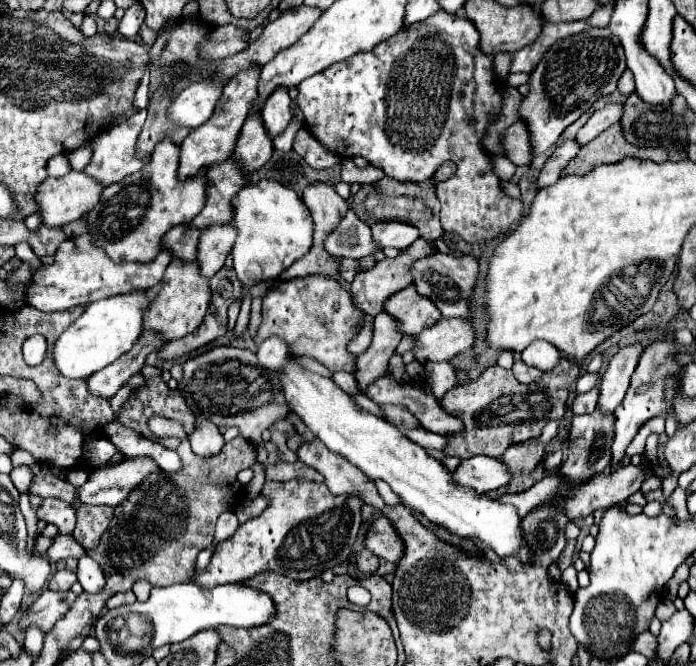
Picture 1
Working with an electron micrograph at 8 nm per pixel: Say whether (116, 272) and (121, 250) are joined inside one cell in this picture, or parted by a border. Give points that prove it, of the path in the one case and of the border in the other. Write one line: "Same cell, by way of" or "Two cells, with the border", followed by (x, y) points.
Two cells, with the border (88, 232), (94, 237), (94, 242), (99, 247), (102, 247), (105, 253), (108, 253), (116, 262), (148, 263), (153, 261), (162, 248)

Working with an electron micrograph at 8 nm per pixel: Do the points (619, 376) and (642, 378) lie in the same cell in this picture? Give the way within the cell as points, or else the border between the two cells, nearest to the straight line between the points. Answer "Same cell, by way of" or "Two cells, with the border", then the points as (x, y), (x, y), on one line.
Two cells, with the border (614, 414), (615, 409), (618, 409), (623, 399), (625, 399), (631, 377), (637, 368), (644, 349)

